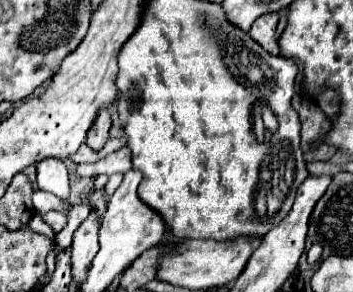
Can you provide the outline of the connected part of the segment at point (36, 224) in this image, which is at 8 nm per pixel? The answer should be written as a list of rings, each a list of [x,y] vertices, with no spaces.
[[[36,214],[36,216],[28,222],[28,226],[30,226],[32,230],[36,230],[36,232],[44,234],[44,236],[46,236],[46,234],[48,234],[48,236],[54,236],[54,230],[44,222],[44,218],[42,218],[40,214]]]

